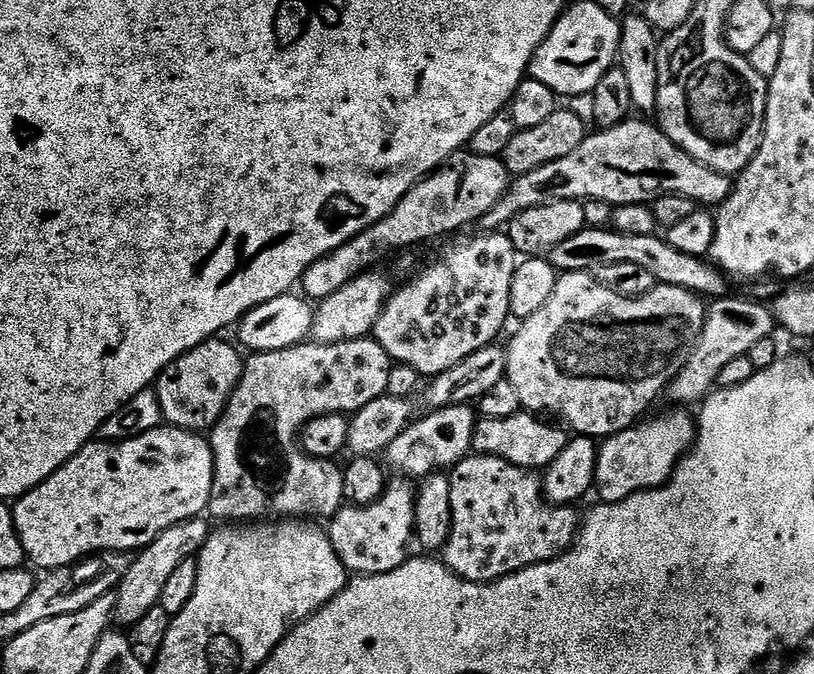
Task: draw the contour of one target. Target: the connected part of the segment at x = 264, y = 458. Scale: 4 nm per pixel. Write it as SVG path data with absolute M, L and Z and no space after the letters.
M374 338L362 340L351 340L350 342L338 342L337 344L318 344L305 342L296 344L293 348L286 350L274 350L273 352L257 352L249 355L244 362L244 373L233 390L220 420L210 430L210 443L212 446L212 457L214 458L214 482L212 483L212 497L206 509L207 515L216 522L256 522L261 518L320 518L325 516L331 518L340 511L345 503L344 499L344 474L339 463L331 460L319 460L313 456L307 456L304 449L300 447L300 429L309 424L314 418L326 415L327 412L343 412L355 414L362 406L374 402L379 396L388 391L388 379L393 365L392 359L382 350L382 346Z

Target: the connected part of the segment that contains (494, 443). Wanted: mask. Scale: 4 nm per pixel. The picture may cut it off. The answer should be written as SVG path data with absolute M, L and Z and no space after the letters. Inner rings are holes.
M527 410L515 412L510 418L480 418L472 435L472 447L481 456L497 456L519 468L543 470L562 450L566 450L570 439L563 427L547 424L547 419Z

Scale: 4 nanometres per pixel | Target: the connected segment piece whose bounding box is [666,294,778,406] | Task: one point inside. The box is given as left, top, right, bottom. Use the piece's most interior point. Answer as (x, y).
(731, 326)

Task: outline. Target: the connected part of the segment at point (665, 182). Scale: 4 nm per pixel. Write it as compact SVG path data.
M629 118L613 128L600 128L593 136L592 133L585 135L582 146L566 154L566 158L515 177L503 198L479 220L479 231L487 234L503 229L522 210L559 200L601 200L611 206L651 205L663 196L685 196L696 205L712 210L728 201L734 187L729 173L710 170L710 166L690 158L686 150L666 138L659 126L644 120L647 119Z

